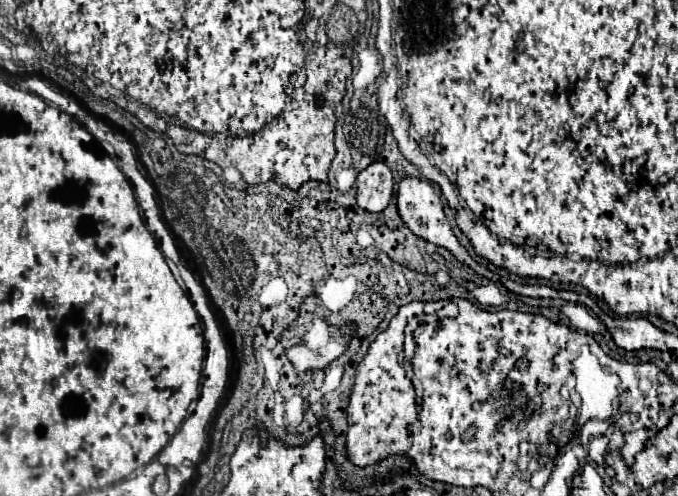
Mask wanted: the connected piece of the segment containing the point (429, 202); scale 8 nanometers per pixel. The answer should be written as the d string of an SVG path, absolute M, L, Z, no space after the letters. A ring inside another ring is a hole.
M405 178L405 180L401 180L397 194L399 194L399 196L397 196L399 216L401 216L401 220L407 224L407 228L409 228L415 236L419 236L419 238L423 238L423 240L427 240L427 242L431 242L431 244L437 244L437 246L447 248L459 262L467 264L469 268L473 268L473 270L479 274L479 264L469 256L469 252L467 252L467 250L459 244L459 240L455 238L455 234L453 234L453 230L451 230L451 226L449 226L449 220L447 220L447 216L445 216L445 212L443 212L441 198L437 196L437 192L433 190L433 186L431 186L427 180L421 180L421 178Z

